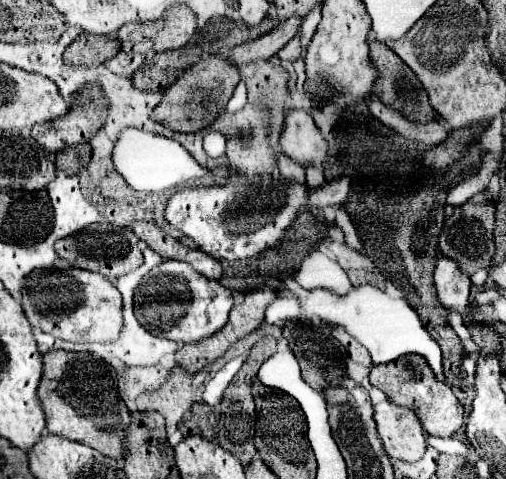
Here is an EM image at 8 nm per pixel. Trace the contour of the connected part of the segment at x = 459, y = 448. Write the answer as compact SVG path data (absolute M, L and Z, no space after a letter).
M428 435L428 445L438 449L440 453L448 453L448 455L458 455L458 457L468 457L468 459L478 457L474 447L468 441L462 441L458 437L454 437L454 439L438 439L438 437Z

